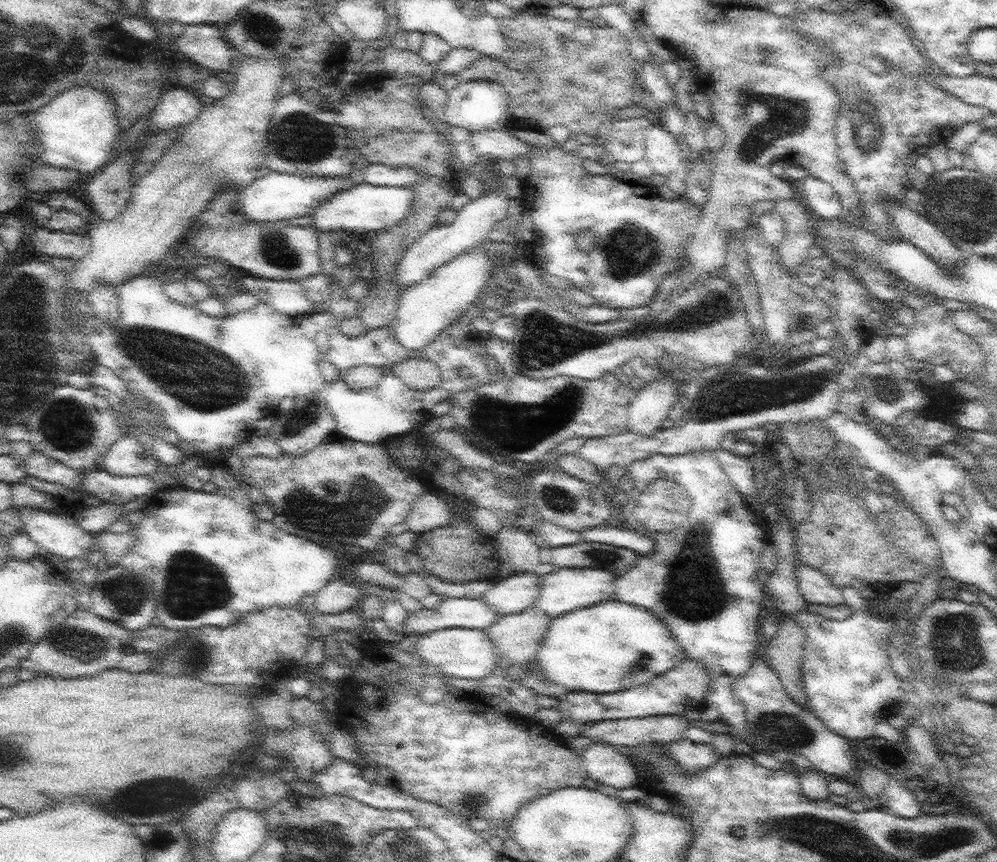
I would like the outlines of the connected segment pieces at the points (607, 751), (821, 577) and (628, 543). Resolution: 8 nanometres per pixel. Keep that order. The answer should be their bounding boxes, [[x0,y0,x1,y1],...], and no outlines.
[[582,743,638,790],[795,561,851,606],[583,522,655,555]]

